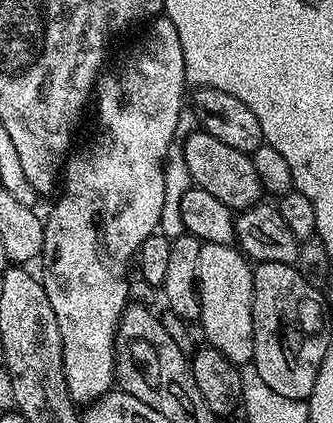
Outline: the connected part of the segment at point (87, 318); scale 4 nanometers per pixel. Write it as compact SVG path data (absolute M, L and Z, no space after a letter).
M168 17L154 18L149 25L145 40L114 71L106 70L98 78L95 88L97 136L82 151L74 150L66 158L63 182L59 187L61 196L50 209L49 219L47 215L44 220L45 240L39 263L45 268L39 271L39 278L47 293L47 301L51 301L51 309L55 309L55 321L59 321L67 389L78 405L93 403L114 390L117 333L121 315L131 303L125 274L129 267L131 271L131 260L141 243L161 226L165 159L169 147L177 139L176 125L183 110L181 102L187 99L183 45L179 45L175 25Z

